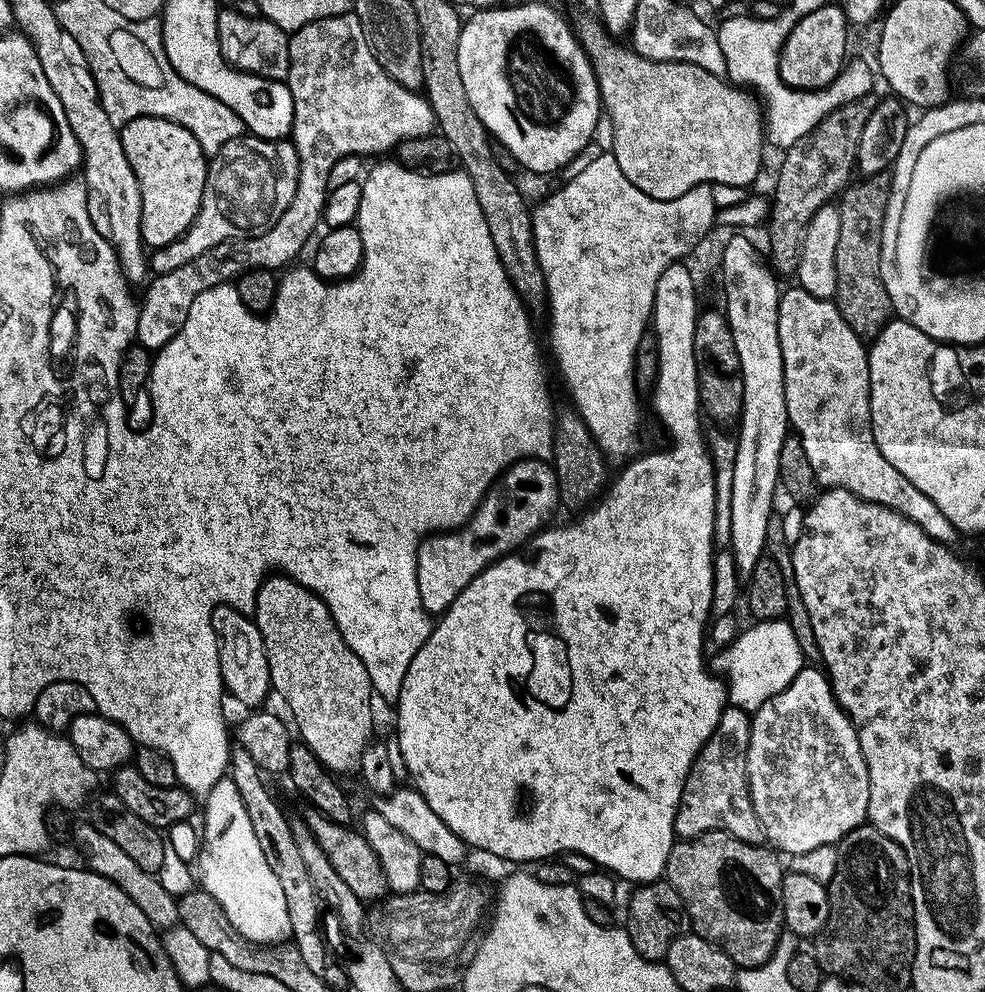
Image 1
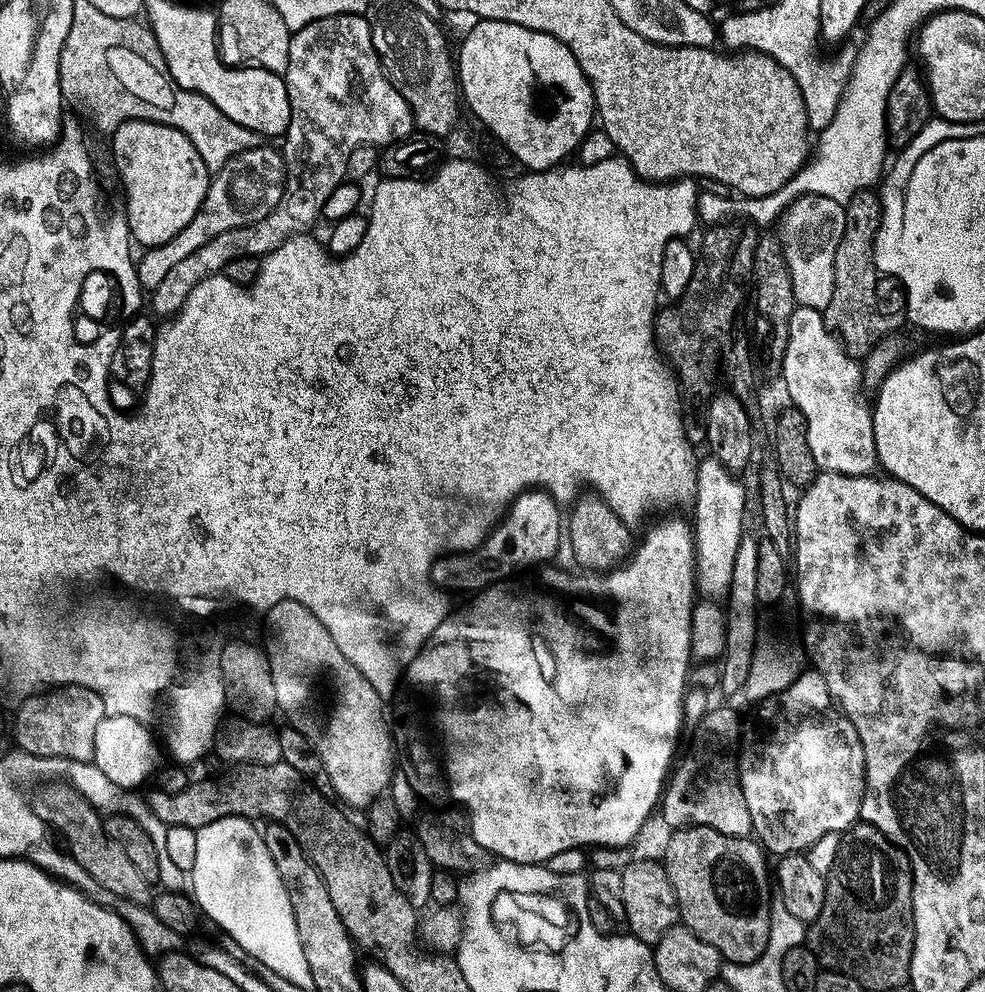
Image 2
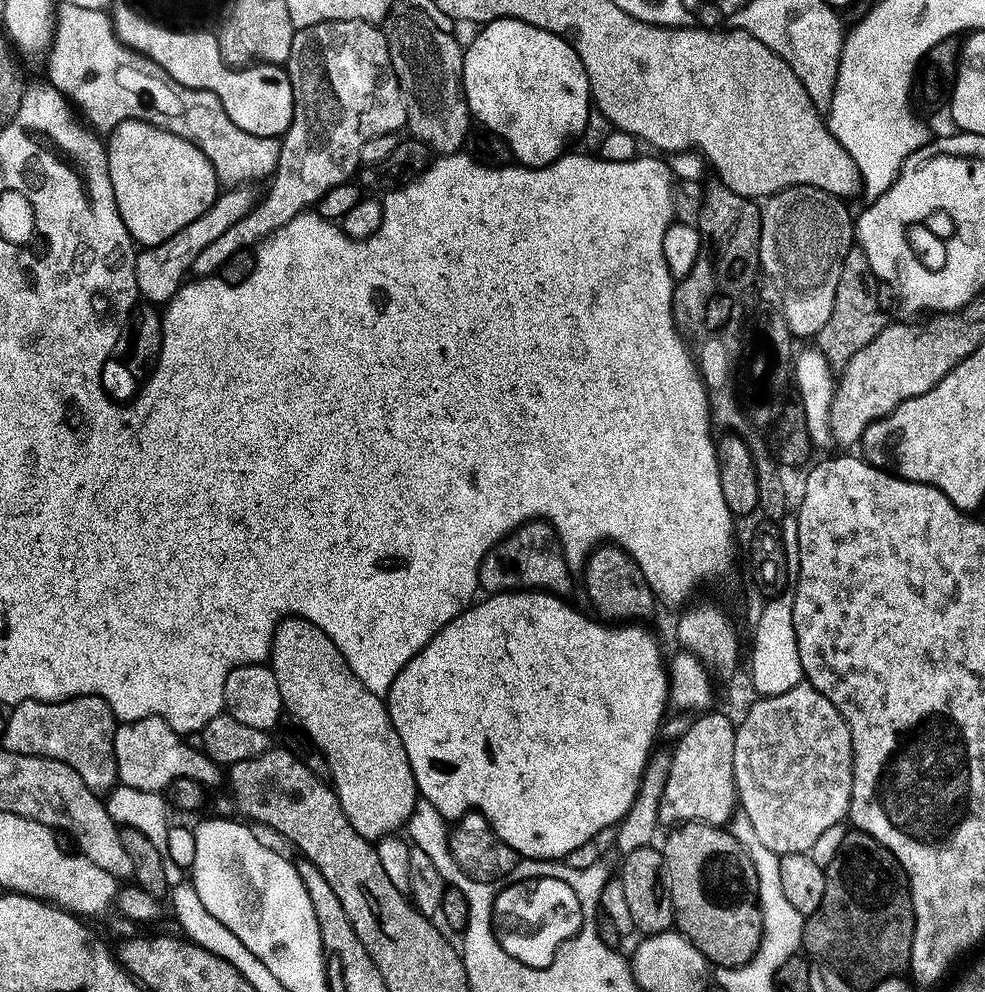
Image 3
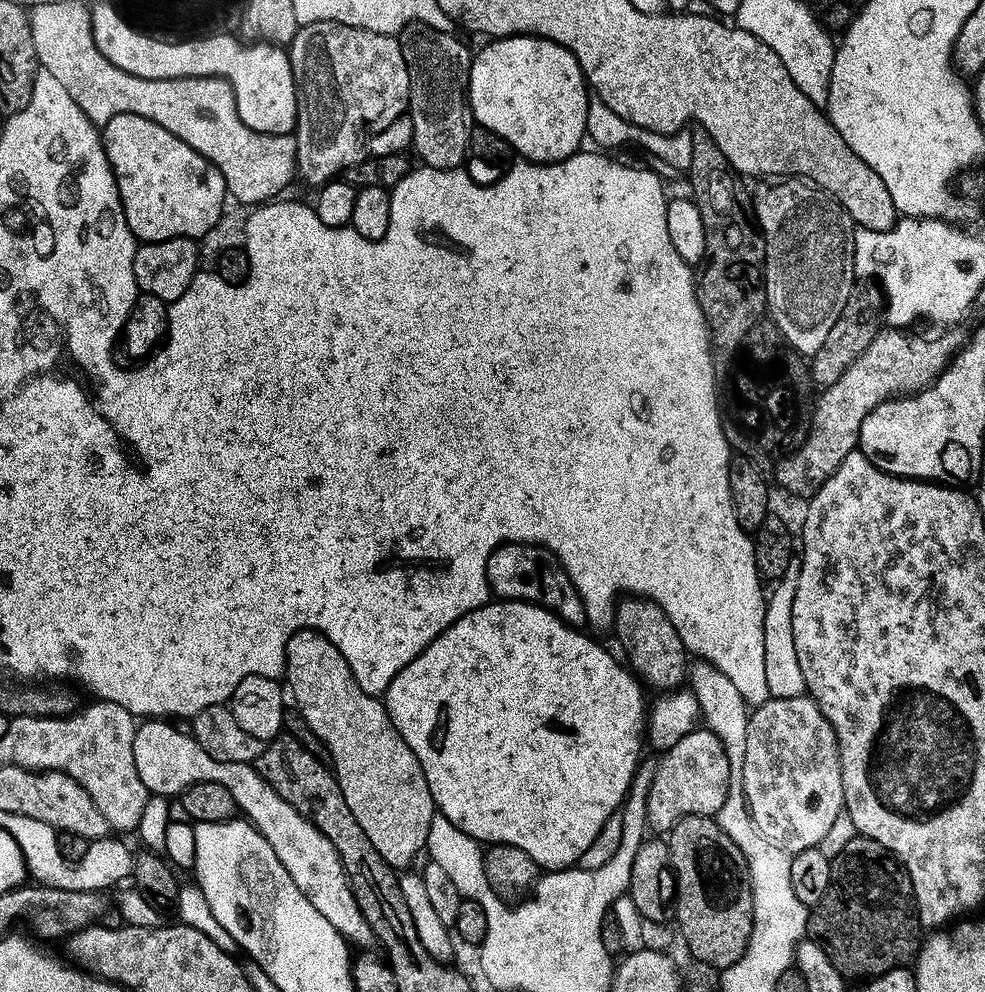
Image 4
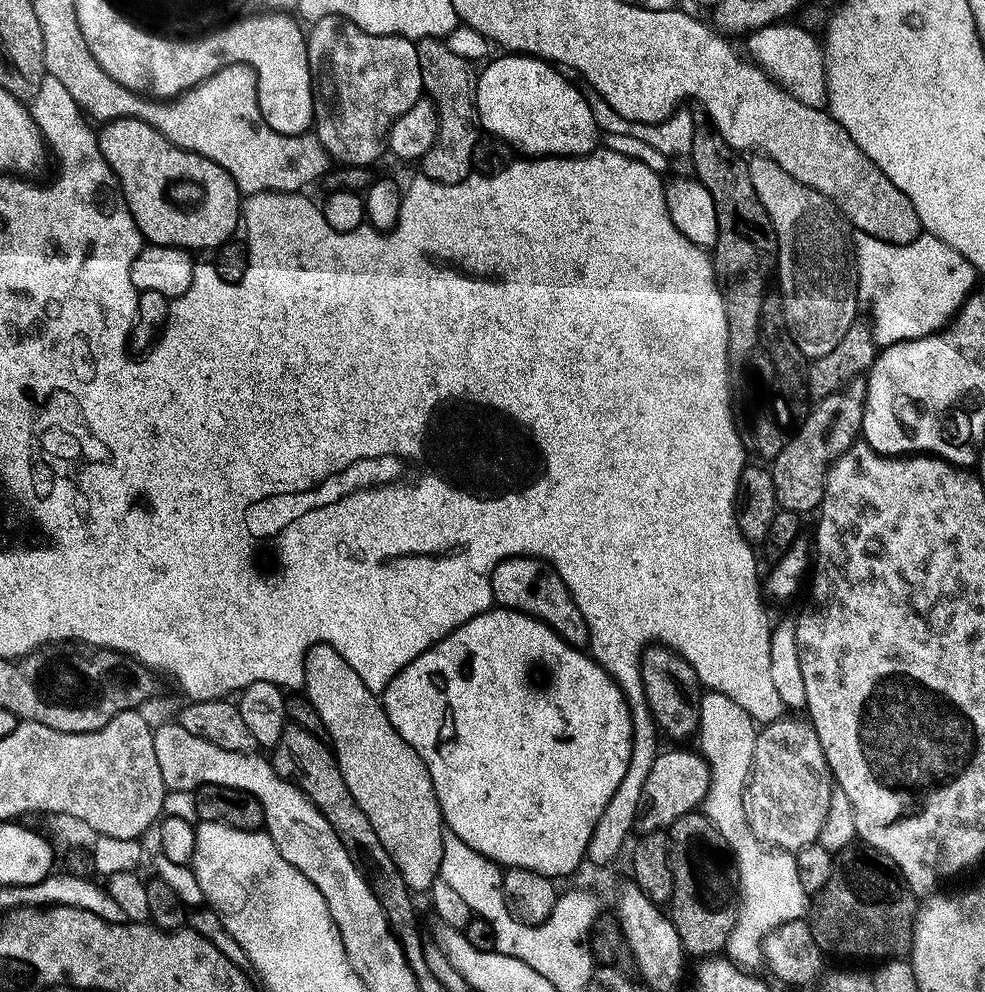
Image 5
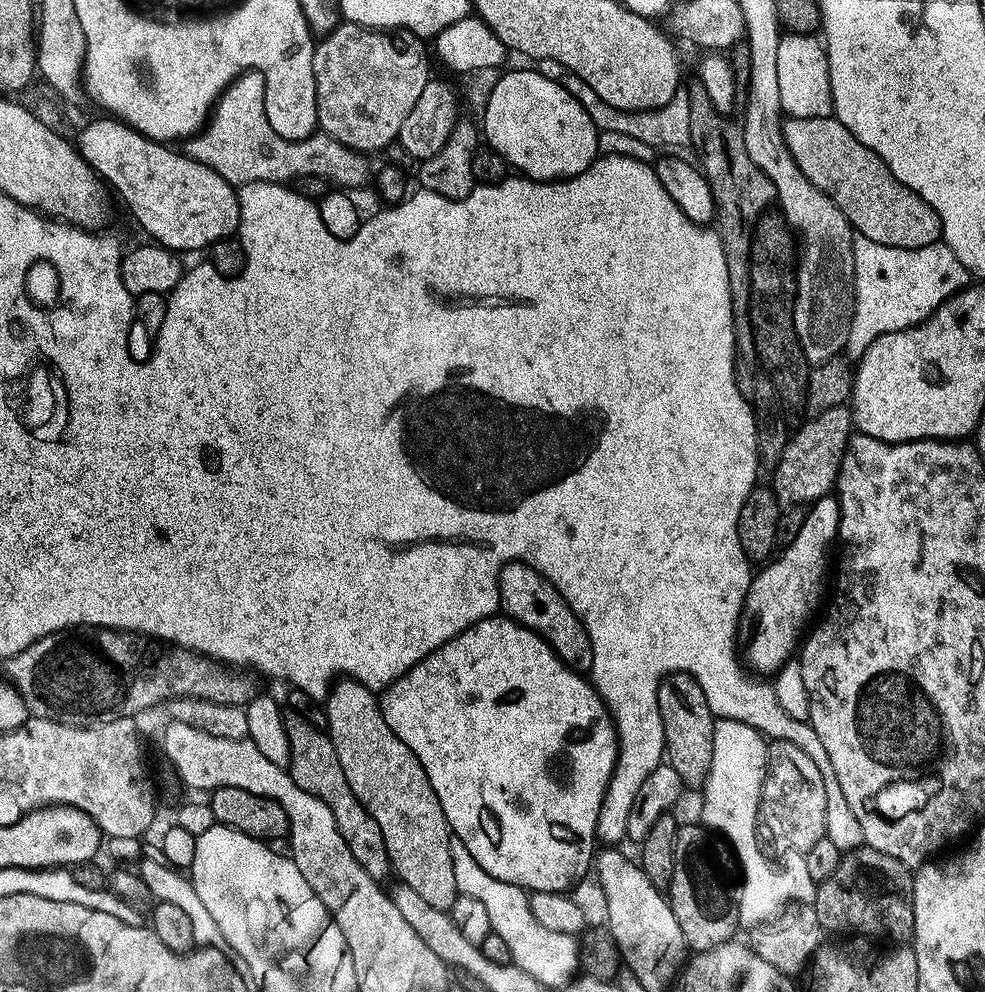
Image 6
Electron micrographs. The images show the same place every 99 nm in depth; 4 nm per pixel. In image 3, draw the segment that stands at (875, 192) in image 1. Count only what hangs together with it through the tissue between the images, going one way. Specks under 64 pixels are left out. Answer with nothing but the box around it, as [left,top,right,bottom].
[816,246,888,371]

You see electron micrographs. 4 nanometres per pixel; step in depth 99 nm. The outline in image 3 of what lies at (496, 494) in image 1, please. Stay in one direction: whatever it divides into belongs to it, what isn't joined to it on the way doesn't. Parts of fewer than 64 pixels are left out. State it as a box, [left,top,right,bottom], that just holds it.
[480,520,572,598]

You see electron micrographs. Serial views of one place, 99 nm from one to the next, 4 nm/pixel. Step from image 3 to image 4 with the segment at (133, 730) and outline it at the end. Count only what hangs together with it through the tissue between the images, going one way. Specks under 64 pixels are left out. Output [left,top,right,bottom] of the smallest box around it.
[134,718,373,944]

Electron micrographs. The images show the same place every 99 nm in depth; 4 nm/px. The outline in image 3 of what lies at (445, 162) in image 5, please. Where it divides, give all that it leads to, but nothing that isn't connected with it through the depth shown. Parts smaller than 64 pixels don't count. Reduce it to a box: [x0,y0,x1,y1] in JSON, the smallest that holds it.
[382,2,470,154]

